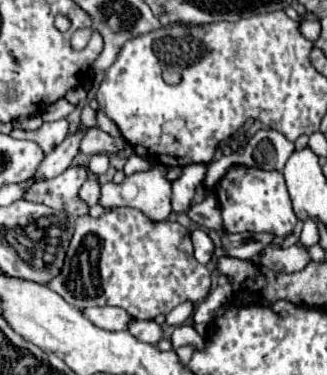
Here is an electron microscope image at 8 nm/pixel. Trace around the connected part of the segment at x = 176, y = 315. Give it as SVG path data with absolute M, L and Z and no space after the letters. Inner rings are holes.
M180 303L180 307L176 307L176 309L172 309L168 313L166 323L168 325L182 325L192 315L192 311L194 311L194 305L192 303Z

